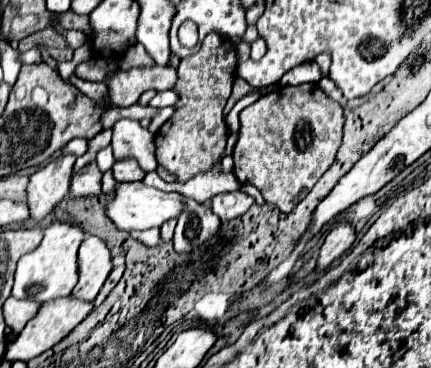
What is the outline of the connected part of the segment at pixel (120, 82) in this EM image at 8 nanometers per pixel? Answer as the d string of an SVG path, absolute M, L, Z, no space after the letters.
M135 67L129 71L119 71L115 77L107 81L107 97L111 107L131 107L139 101L139 97L147 89L167 91L169 81L173 77L175 85L175 69L171 67Z

